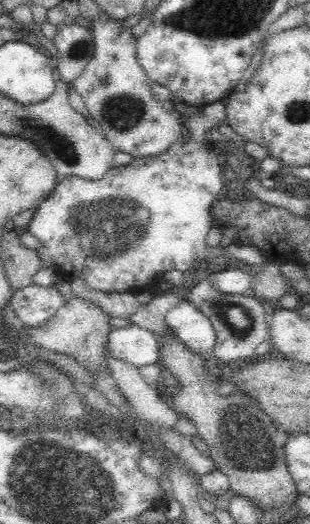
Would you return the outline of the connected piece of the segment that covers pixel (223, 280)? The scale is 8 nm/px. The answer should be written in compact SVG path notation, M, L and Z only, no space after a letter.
M237 265L218 267L217 270L208 273L207 280L221 293L254 295L252 291L253 275L249 274L246 269L241 271L235 267Z

